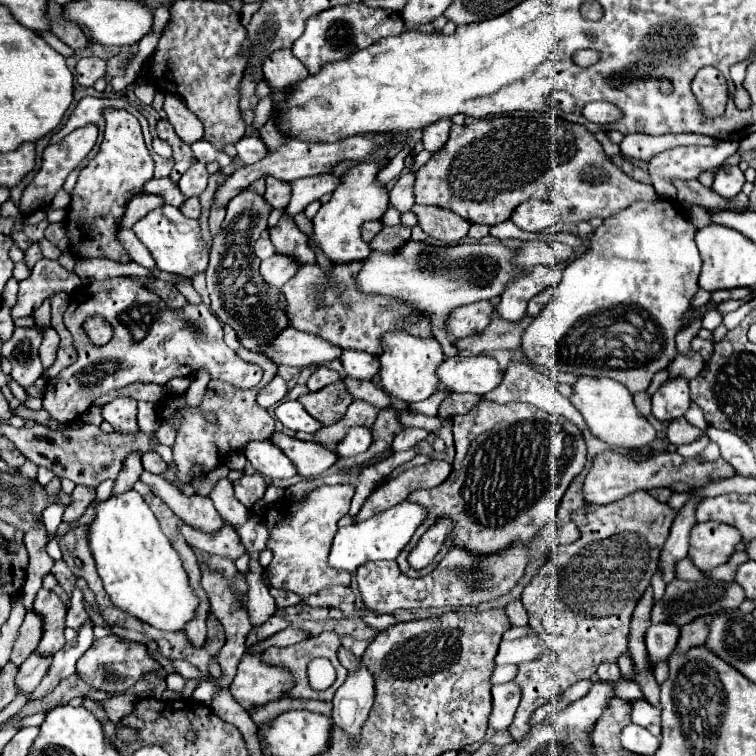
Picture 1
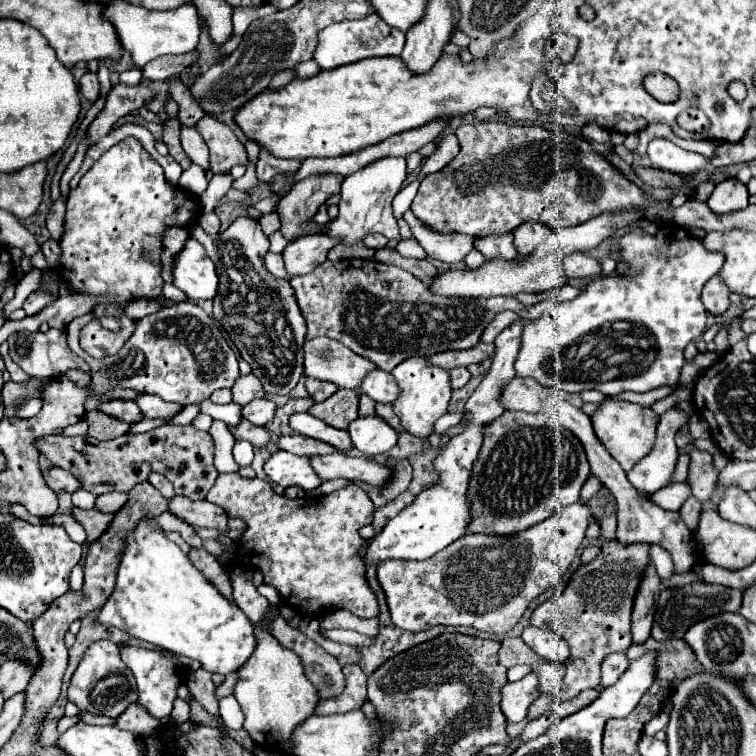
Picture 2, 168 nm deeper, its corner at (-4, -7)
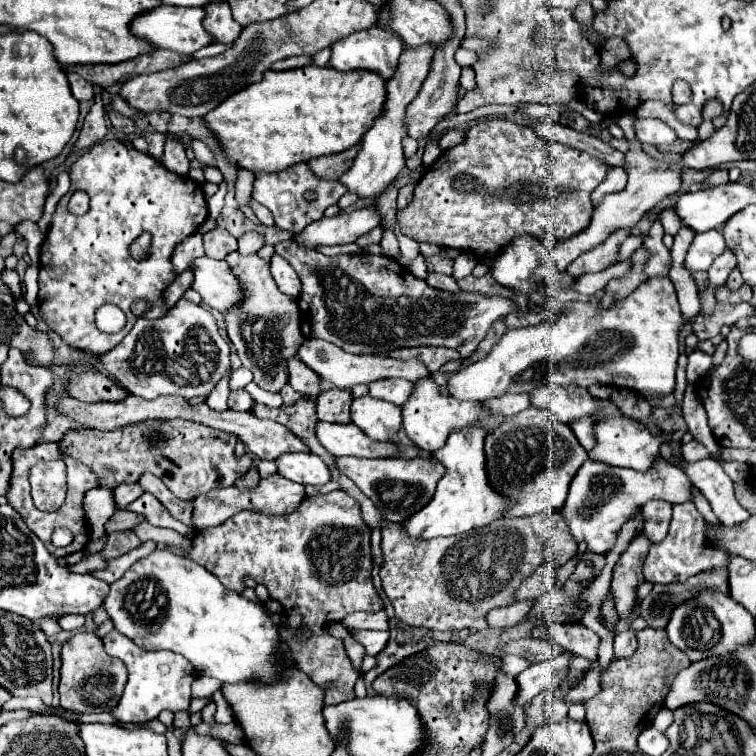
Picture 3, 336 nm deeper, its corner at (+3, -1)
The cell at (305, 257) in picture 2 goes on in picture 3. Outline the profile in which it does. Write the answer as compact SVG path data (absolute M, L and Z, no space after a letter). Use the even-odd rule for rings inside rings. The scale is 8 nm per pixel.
M377 205L359 207L351 213L341 213L337 217L323 217L305 229L305 233L297 233L293 239L305 247L317 245L345 245L355 243L357 237L369 233L371 229L383 223L383 215Z

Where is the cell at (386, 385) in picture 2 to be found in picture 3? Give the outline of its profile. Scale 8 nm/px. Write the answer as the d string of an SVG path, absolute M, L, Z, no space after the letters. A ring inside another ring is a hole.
M405 379L375 381L373 385L369 385L369 393L371 393L371 397L391 401L395 405L403 405L413 393L413 383L409 383Z

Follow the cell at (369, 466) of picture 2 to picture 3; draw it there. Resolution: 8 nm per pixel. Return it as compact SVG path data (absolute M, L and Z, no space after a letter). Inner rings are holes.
M339 457L337 467L373 501L387 521L403 523L417 511L421 511L435 495L437 481L445 475L445 467L433 457L415 459L359 459Z

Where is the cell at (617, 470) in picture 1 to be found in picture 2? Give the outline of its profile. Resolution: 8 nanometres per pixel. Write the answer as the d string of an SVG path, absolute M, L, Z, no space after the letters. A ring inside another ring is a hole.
M576 501L570 507L554 513L540 525L534 525L516 535L494 537L466 533L426 561L380 563L376 577L386 595L388 611L394 625L406 631L422 631L434 625L468 625L488 633L506 633L518 623L528 603L544 589L548 589L556 581L556 577L562 577L568 571L576 549L582 545L590 517L594 517L592 505Z

